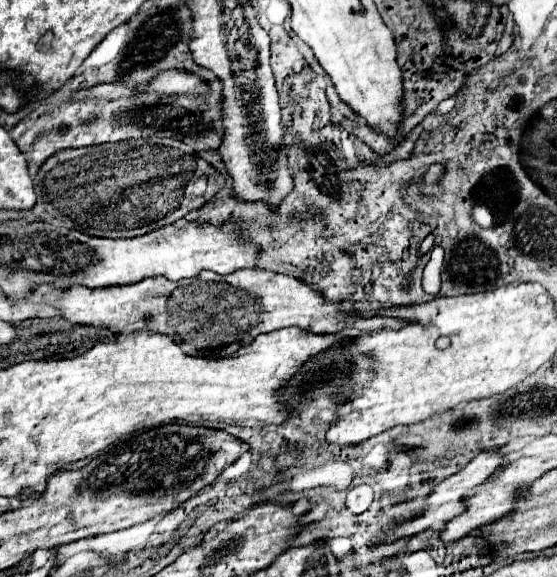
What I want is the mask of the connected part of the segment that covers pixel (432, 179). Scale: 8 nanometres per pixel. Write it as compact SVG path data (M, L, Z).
M432 164L428 168L428 172L424 174L424 182L426 184L438 184L444 178L444 174L446 174L446 170L444 170L442 164Z

